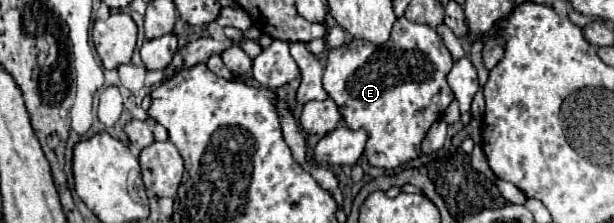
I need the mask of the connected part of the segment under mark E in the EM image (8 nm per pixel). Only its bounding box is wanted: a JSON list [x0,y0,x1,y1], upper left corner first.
[323,18,455,168]

